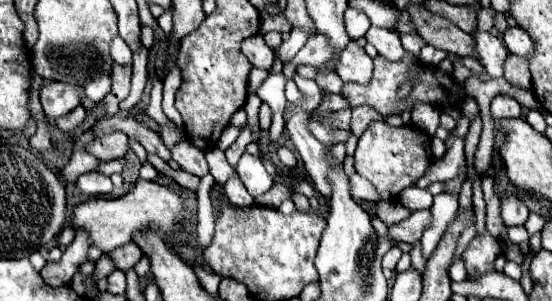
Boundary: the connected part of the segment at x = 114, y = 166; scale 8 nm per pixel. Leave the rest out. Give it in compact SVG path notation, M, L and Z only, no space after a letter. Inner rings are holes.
M124 158L114 160L114 162L100 162L96 170L100 170L100 172L102 172L102 174L106 174L106 176L110 176L110 174L122 172L122 168L124 168Z

